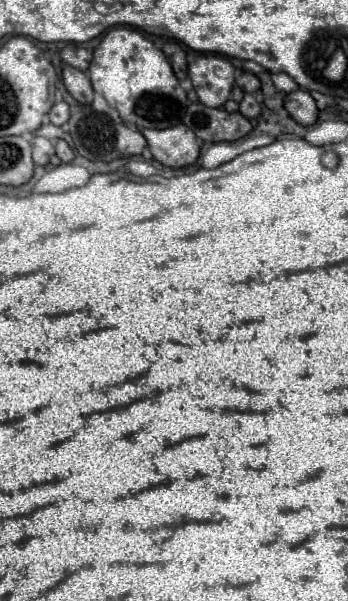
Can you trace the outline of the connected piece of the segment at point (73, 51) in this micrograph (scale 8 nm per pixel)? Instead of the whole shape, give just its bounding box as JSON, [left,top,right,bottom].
[60,43,92,71]

